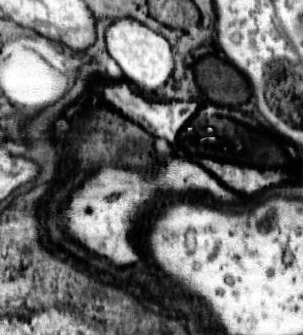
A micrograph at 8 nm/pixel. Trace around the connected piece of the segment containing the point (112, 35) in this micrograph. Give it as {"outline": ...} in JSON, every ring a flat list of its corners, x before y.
{"outline":[[122,18,122,20,114,22,108,28,106,44,108,44,110,56,118,62,118,66,122,68,126,80,136,84,138,90,142,90,142,92,156,92,168,80,172,80,174,68,176,68,172,46,162,34,150,30,148,26,132,20,132,18]]}

